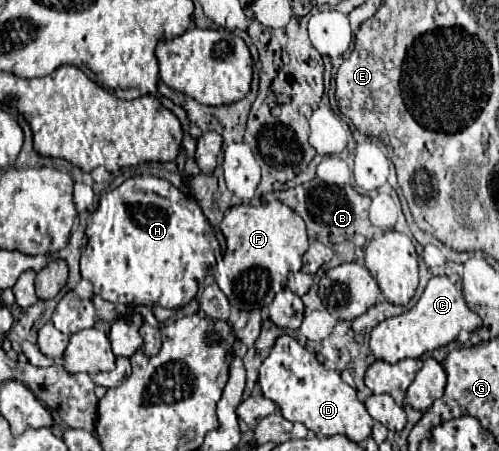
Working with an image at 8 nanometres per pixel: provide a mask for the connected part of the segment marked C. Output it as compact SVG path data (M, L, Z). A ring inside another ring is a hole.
M446 275L432 277L420 297L420 301L406 313L390 317L376 325L370 335L370 351L376 359L386 363L398 363L400 359L418 359L428 351L444 347L460 335L460 331L476 331L482 327L482 319L466 305L462 287L452 283Z

